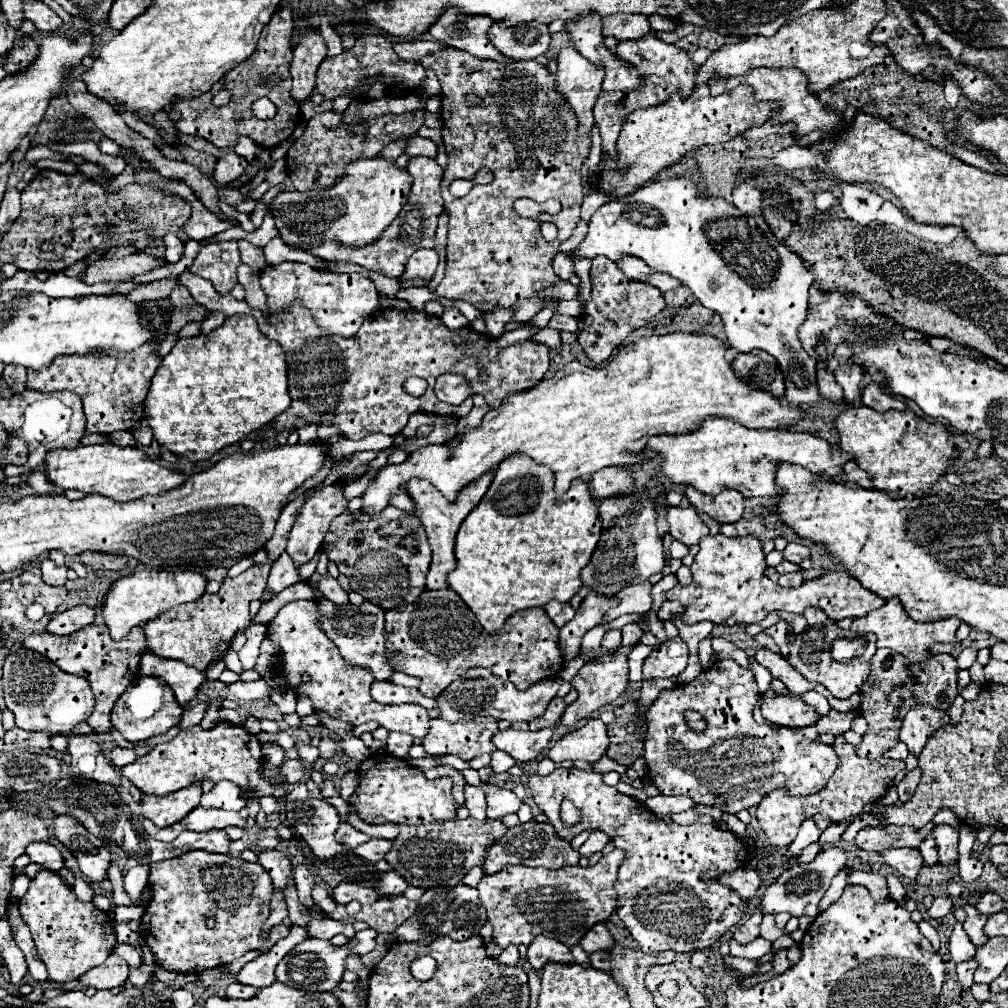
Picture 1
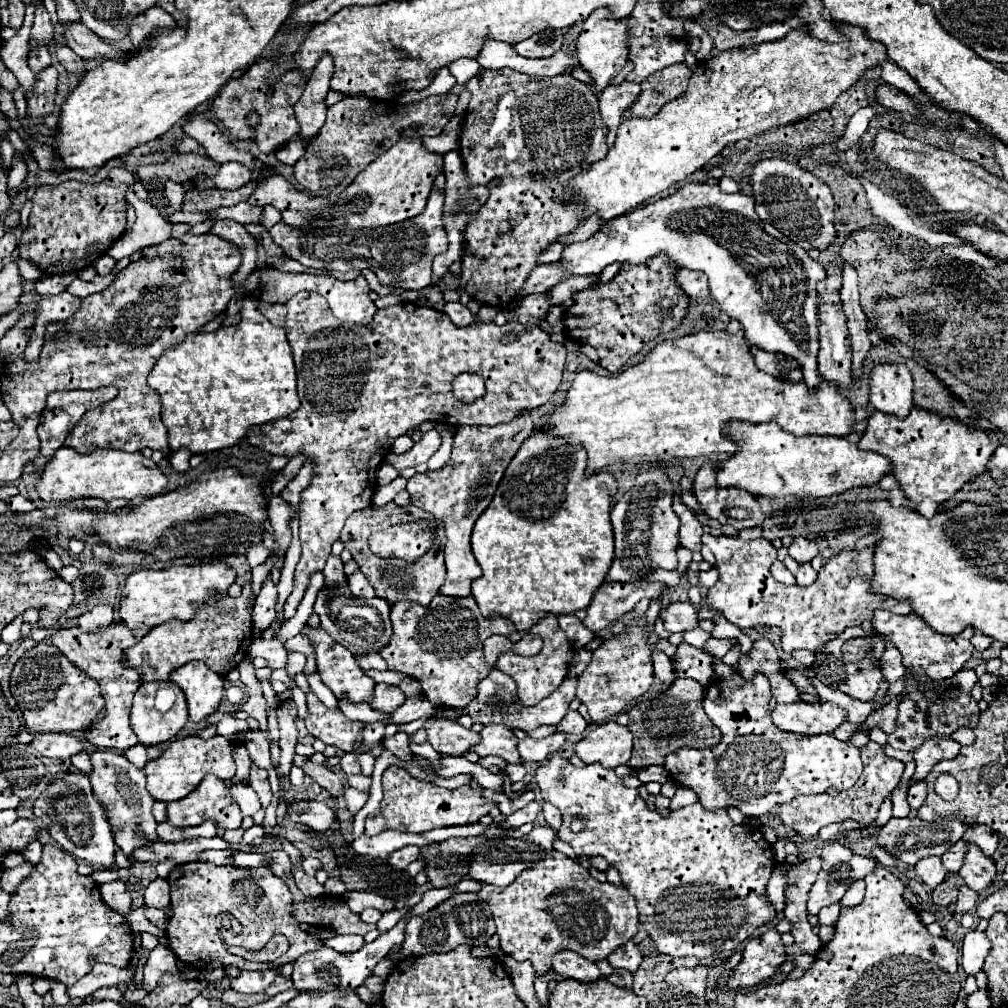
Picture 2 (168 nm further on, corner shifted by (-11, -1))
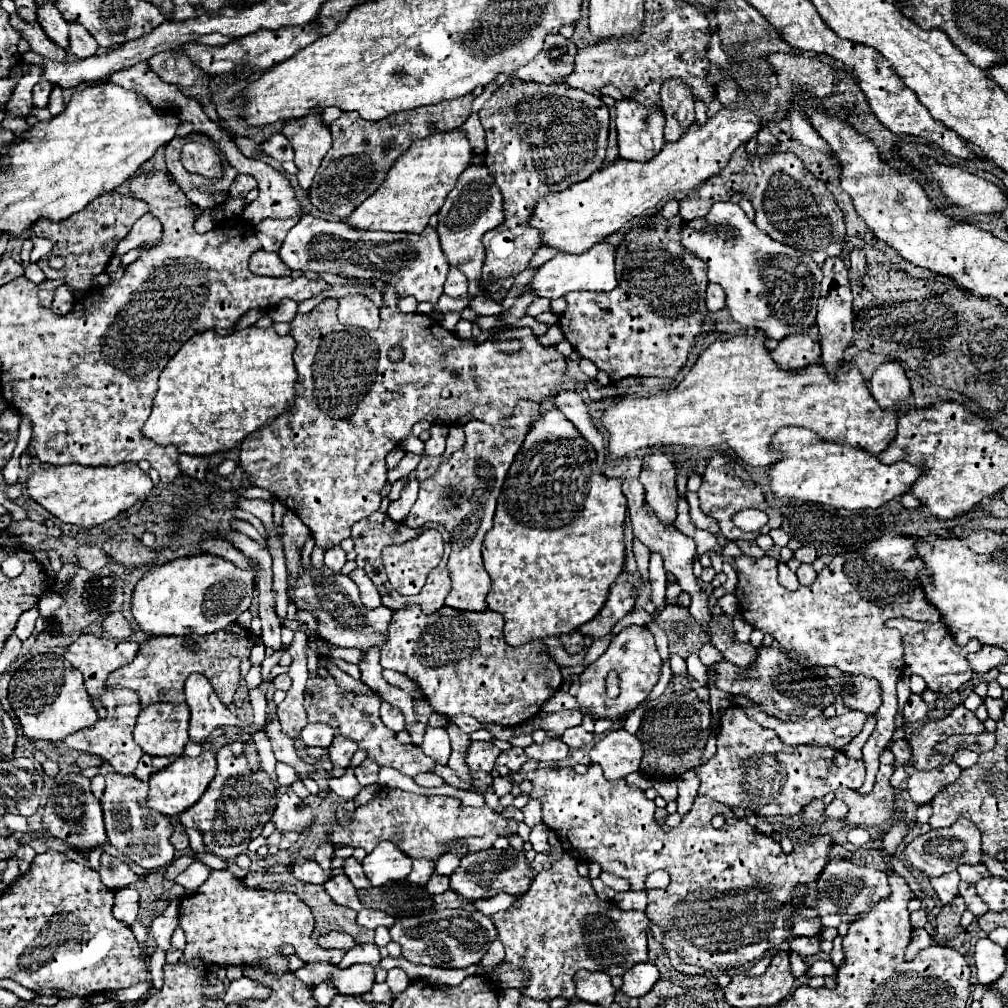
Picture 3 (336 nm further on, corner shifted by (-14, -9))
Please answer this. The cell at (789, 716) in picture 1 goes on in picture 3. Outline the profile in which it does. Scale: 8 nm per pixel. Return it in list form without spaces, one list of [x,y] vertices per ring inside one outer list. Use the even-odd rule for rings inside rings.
[[[847,711],[835,717],[813,717],[803,721],[779,721],[771,715],[753,717],[759,725],[773,729],[787,745],[829,745],[843,749],[855,735],[859,735],[863,721],[867,719],[861,711]]]

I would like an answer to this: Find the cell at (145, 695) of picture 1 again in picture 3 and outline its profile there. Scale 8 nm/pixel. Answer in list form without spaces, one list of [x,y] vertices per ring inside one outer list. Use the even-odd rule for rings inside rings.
[[[155,703],[141,709],[133,739],[141,745],[147,755],[181,755],[189,727],[189,707],[185,703]]]

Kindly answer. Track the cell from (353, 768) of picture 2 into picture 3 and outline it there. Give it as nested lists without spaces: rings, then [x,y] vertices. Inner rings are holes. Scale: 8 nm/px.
[[[365,759],[359,767],[355,767],[355,777],[357,777],[359,785],[377,783],[377,773],[379,773],[379,767],[373,759]]]

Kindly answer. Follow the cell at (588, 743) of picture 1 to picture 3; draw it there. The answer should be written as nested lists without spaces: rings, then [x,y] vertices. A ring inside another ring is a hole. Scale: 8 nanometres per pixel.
[[[625,729],[609,731],[603,739],[599,739],[591,753],[589,759],[591,763],[601,765],[603,773],[607,779],[623,779],[629,773],[639,769],[639,761],[643,757],[643,747],[639,739]]]

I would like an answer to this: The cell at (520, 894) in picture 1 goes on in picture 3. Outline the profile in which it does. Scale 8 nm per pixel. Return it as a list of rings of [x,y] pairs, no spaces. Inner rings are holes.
[[[565,853],[561,859],[551,857],[551,869],[543,869],[543,871],[539,871],[539,873],[537,873],[537,877],[533,879],[531,887],[529,887],[523,895],[519,895],[519,897],[515,899],[515,903],[517,903],[517,905],[511,905],[511,907],[509,907],[509,909],[505,909],[505,911],[497,911],[495,915],[491,915],[491,919],[493,919],[495,927],[497,927],[499,941],[501,941],[501,943],[503,943],[503,947],[505,947],[505,963],[507,963],[507,965],[511,965],[513,969],[523,967],[523,969],[527,969],[527,971],[529,971],[527,987],[519,989],[523,997],[531,997],[531,999],[553,999],[553,997],[565,997],[565,999],[569,999],[569,1001],[571,1001],[571,999],[575,997],[575,983],[573,983],[573,975],[575,975],[579,969],[587,969],[587,971],[605,971],[607,975],[611,975],[611,977],[613,977],[613,975],[623,975],[627,969],[631,969],[631,967],[633,967],[635,963],[639,963],[639,961],[647,961],[647,935],[645,935],[645,929],[649,927],[649,919],[645,917],[645,913],[643,913],[643,911],[623,911],[623,909],[619,909],[613,901],[603,901],[603,899],[599,899],[599,897],[597,897],[597,893],[593,891],[591,879],[581,877],[581,875],[577,873],[577,859],[575,859],[575,857],[571,857],[569,853]]]

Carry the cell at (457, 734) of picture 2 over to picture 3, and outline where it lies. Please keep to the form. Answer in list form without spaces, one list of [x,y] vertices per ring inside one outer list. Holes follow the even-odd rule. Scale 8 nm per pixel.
[[[471,741],[465,751],[465,763],[469,769],[491,773],[499,753],[501,751],[489,741]]]

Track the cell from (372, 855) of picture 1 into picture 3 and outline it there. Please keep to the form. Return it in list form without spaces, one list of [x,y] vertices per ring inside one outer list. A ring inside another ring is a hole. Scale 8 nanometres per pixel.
[[[413,859],[413,869],[407,875],[407,881],[417,883],[417,885],[425,885],[425,881],[429,881],[429,877],[433,875],[433,863],[431,861],[423,861],[423,859]]]

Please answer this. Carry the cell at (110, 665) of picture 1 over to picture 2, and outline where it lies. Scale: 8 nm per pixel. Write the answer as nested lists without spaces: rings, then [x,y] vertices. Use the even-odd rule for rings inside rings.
[[[114,623],[100,633],[86,633],[78,627],[72,627],[72,629],[60,629],[52,637],[52,645],[56,645],[76,667],[84,669],[92,679],[98,681],[100,691],[106,699],[106,715],[94,723],[94,729],[90,725],[84,733],[84,739],[98,749],[126,751],[138,743],[138,739],[134,737],[134,733],[130,729],[128,715],[130,715],[130,707],[132,707],[132,697],[138,691],[142,681],[136,671],[126,669],[122,665],[122,653],[126,649],[130,649],[132,645],[136,645],[146,633],[148,633],[148,627],[138,627],[136,631],[132,631],[124,623]]]

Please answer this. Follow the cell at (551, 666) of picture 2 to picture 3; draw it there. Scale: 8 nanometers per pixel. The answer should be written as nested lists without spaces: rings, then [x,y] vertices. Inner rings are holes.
[[[407,605],[405,609],[395,611],[393,621],[389,623],[389,641],[381,647],[381,667],[407,675],[421,687],[433,711],[449,719],[467,713],[481,723],[497,723],[505,727],[519,725],[535,717],[541,711],[541,705],[549,701],[563,683],[561,667],[551,659],[543,641],[529,641],[521,647],[511,647],[503,637],[503,617],[499,613],[471,613],[451,607],[443,607],[433,615],[423,615],[419,605]]]

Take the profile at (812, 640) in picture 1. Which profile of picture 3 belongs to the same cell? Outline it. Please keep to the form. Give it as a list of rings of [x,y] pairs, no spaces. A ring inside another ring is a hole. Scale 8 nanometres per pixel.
[[[865,675],[841,677],[839,695],[847,709],[857,709],[863,713],[877,713],[881,705],[879,683]]]

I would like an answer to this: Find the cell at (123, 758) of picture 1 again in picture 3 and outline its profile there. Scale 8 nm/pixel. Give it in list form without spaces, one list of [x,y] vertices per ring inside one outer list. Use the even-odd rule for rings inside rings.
[[[143,755],[143,757],[139,759],[139,765],[137,765],[137,769],[135,769],[135,775],[137,775],[141,781],[149,781],[151,773],[153,773],[151,757],[149,757],[149,755]]]

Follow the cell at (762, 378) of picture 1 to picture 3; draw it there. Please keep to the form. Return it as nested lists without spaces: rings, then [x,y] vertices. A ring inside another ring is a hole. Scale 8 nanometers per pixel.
[[[811,327],[805,333],[789,335],[771,351],[773,361],[785,371],[801,371],[807,365],[821,361],[817,329]]]

